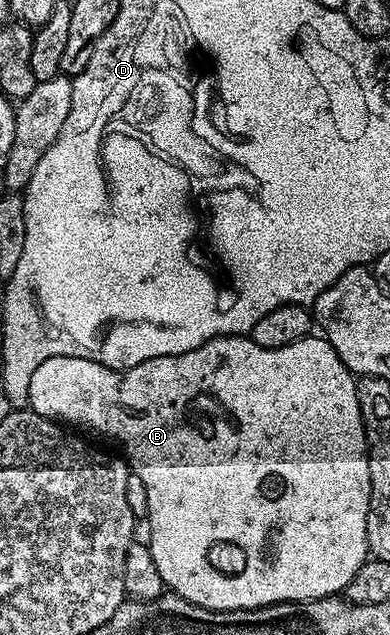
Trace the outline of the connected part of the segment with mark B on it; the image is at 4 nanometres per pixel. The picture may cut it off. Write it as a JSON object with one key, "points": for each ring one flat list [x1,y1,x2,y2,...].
{"points":[[248,335,213,337,192,351,148,359,136,367,124,370,109,369,83,357,49,357,32,374,28,405,36,415,51,419,61,418,67,426,77,427,79,430,91,429,92,432,115,441,122,448,121,456,130,466,131,474,138,477,148,491,148,544,150,554,156,559,156,571,160,571,163,586,178,597,188,599,188,603,208,607,212,611,240,611,259,609,285,601,311,601,332,597,345,590,352,575,356,575,356,571,360,571,360,567,368,559,370,548,366,520,370,480,366,454,366,424,362,421,360,411,358,381,355,374,342,362,340,355,336,355,329,341,321,335,301,337,296,343,288,343,275,349,260,347,260,343,256,343]]}

